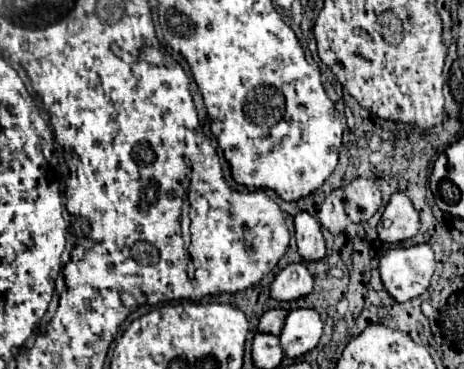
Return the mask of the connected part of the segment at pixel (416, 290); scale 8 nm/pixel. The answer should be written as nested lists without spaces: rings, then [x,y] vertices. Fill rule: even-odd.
[[[428,245],[408,249],[388,249],[380,257],[380,277],[386,291],[396,301],[408,301],[422,295],[434,275],[436,259]]]

